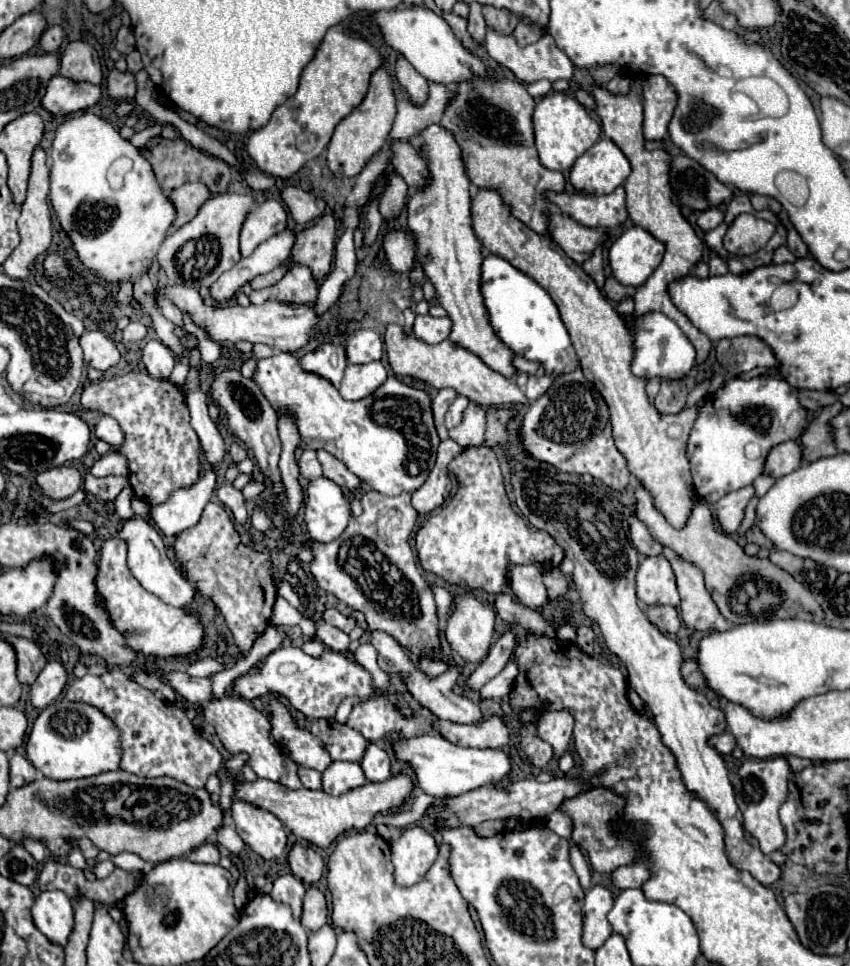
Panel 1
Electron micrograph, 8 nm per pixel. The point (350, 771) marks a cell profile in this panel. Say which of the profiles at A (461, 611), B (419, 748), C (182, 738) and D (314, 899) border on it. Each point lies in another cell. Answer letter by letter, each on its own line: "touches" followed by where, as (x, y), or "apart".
A: apart
B: apart
C: apart
D: apart

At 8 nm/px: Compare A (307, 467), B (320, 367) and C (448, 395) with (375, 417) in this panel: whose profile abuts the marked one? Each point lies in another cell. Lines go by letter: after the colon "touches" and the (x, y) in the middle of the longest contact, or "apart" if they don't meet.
A: touches (308, 448)
B: touches (317, 375)
C: touches (433, 421)

